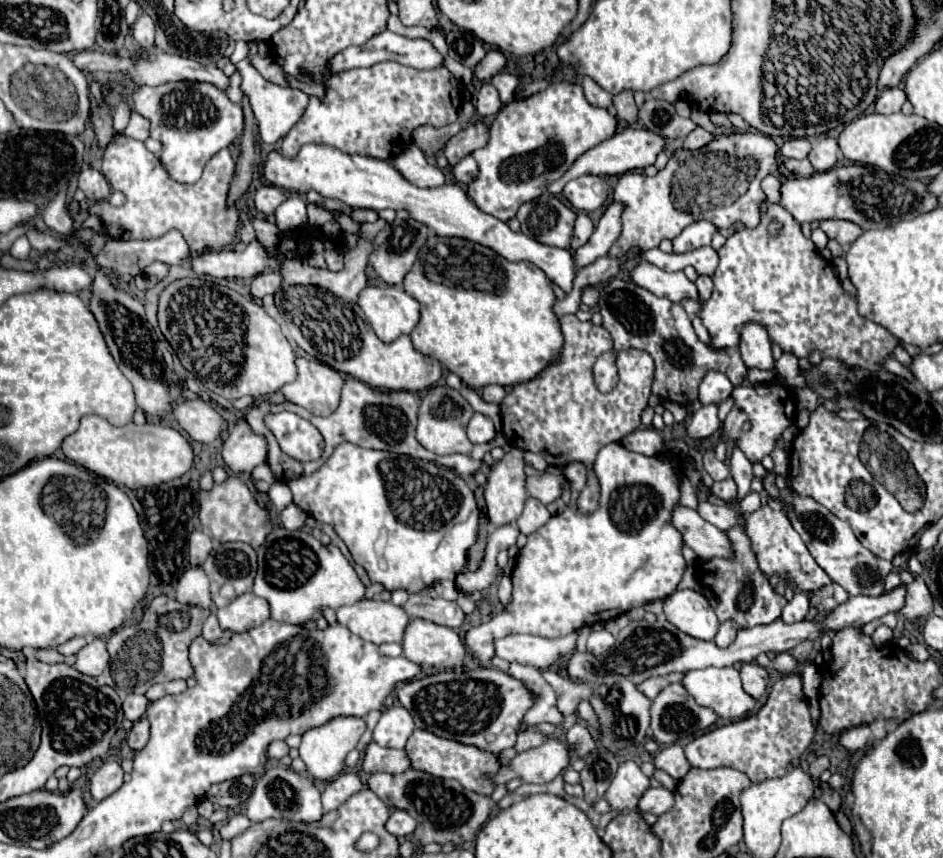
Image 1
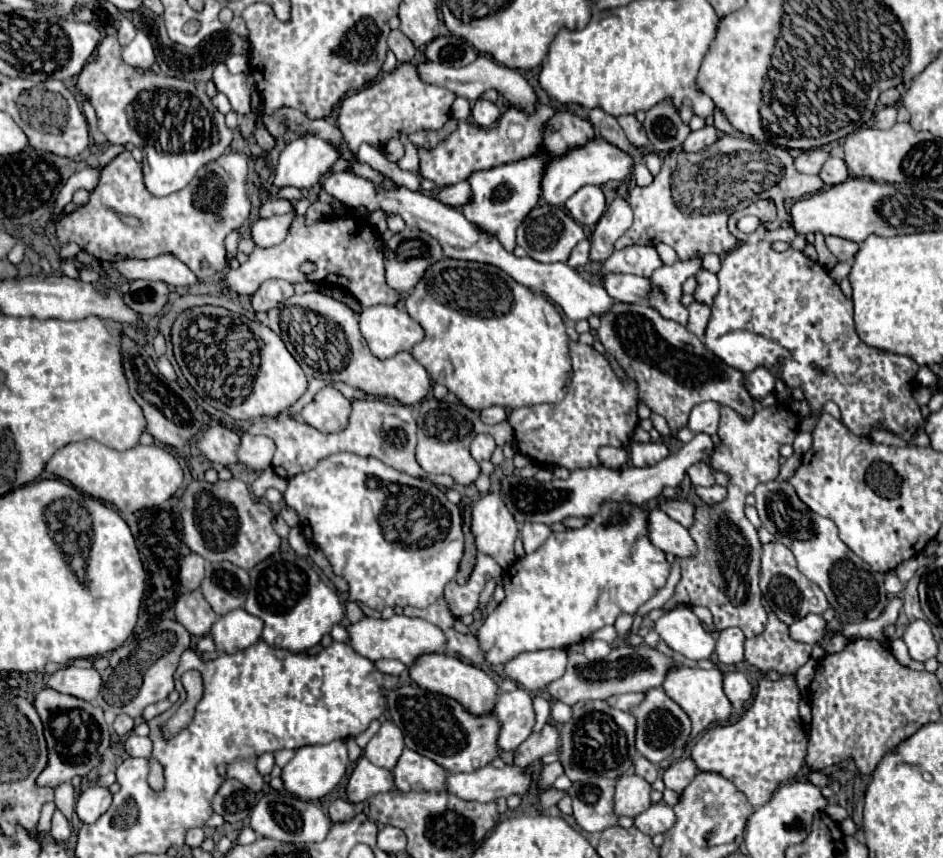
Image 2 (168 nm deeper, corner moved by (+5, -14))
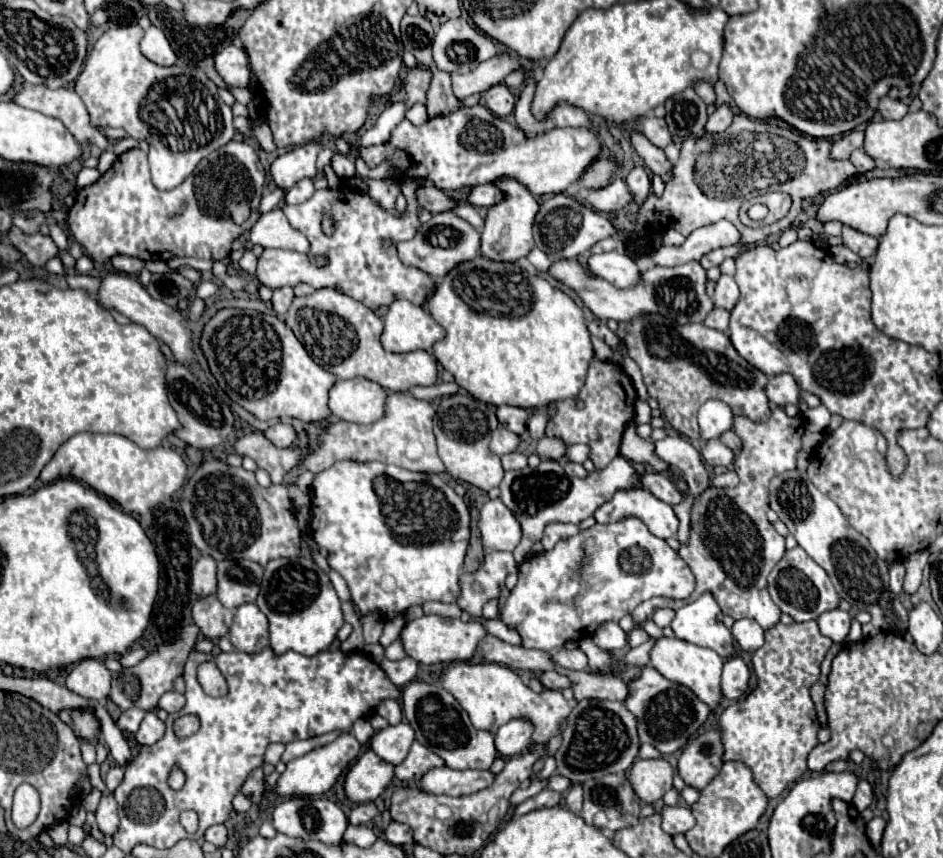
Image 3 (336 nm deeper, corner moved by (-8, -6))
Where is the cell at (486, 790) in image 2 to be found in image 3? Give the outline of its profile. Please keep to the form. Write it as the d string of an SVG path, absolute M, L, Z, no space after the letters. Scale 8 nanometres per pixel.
M448 766L430 770L418 786L432 794L448 794L448 796L464 796L484 790L494 782L496 774L490 770L452 770Z

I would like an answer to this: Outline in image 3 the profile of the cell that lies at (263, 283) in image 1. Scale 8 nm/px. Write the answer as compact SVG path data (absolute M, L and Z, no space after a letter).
M282 286L278 290L274 290L274 296L272 296L272 306L276 310L276 314L286 314L290 304L294 300L294 288L292 286Z

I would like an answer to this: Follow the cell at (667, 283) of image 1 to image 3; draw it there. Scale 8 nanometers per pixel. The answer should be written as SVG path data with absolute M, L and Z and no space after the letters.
M618 252L590 254L586 266L594 276L604 278L618 288L630 288L642 280L640 268L626 254L618 254Z

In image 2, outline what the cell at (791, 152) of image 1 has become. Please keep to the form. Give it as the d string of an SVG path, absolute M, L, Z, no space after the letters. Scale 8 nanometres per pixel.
M815 148L815 150L807 150L807 152L801 152L797 158L795 158L795 166L797 170L801 170L803 174L819 174L821 166L827 162L829 154L821 148Z

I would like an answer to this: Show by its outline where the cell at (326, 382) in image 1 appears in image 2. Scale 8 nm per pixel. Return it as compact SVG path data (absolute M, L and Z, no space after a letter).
M325 386L311 404L303 408L303 420L319 432L341 432L349 424L351 400L337 388Z

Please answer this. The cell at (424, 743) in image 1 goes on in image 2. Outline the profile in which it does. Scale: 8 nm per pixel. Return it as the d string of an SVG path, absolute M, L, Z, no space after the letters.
M405 748L399 762L393 768L395 788L401 792L441 792L447 772L433 760Z

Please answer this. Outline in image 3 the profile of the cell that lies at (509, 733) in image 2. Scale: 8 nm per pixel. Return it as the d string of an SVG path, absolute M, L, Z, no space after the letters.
M514 718L508 724L500 726L496 732L496 750L504 758L512 758L524 752L532 742L534 724L522 718Z

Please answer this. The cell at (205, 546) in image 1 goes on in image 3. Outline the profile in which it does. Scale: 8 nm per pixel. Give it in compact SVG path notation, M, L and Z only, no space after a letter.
M200 556L192 566L192 590L198 596L208 596L216 592L216 560L210 556Z

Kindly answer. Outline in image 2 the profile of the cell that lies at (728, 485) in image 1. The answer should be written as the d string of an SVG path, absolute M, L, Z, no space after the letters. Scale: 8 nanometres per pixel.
M715 484L715 486L709 486L709 488L695 488L697 490L697 496L705 502L705 504L717 504L717 502L723 502L725 500L725 494L727 494L727 490L723 488L723 486L719 486L719 484Z

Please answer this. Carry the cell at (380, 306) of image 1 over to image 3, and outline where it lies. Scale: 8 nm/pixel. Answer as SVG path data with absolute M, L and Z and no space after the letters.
M396 300L388 306L380 340L386 352L412 352L430 350L444 334L444 328L422 306Z

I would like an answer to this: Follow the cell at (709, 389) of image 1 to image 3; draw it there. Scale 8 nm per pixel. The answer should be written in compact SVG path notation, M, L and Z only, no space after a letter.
M708 400L698 410L700 438L718 438L722 432L732 428L732 410L722 400Z

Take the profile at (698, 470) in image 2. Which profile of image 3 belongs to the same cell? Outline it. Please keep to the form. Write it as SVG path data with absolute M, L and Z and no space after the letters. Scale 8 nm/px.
M700 440L700 454L706 464L730 468L734 462L734 452L726 448L720 440Z

